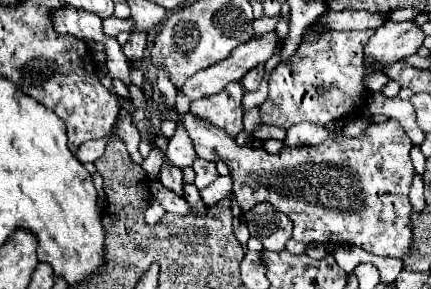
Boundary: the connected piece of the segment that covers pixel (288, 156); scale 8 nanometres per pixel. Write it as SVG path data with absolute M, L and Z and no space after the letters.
M157 97L157 109L161 115L161 121L173 121L183 123L187 129L195 153L201 159L207 161L223 161L233 177L233 195L239 203L239 207L249 211L257 203L271 203L275 211L285 213L293 221L293 239L301 243L323 243L323 245L357 245L365 249L367 253L379 255L379 257L397 257L401 259L411 243L411 205L409 205L409 187L415 175L409 151L413 147L411 139L403 131L403 127L389 119L387 123L375 123L371 125L363 135L359 137L347 137L347 139L327 139L325 143L317 147L283 147L279 153L271 155L263 147L239 147L235 139L231 139L225 129L213 127L213 123L205 119L197 119L191 113L179 115L177 109L169 109L165 105L165 97Z

